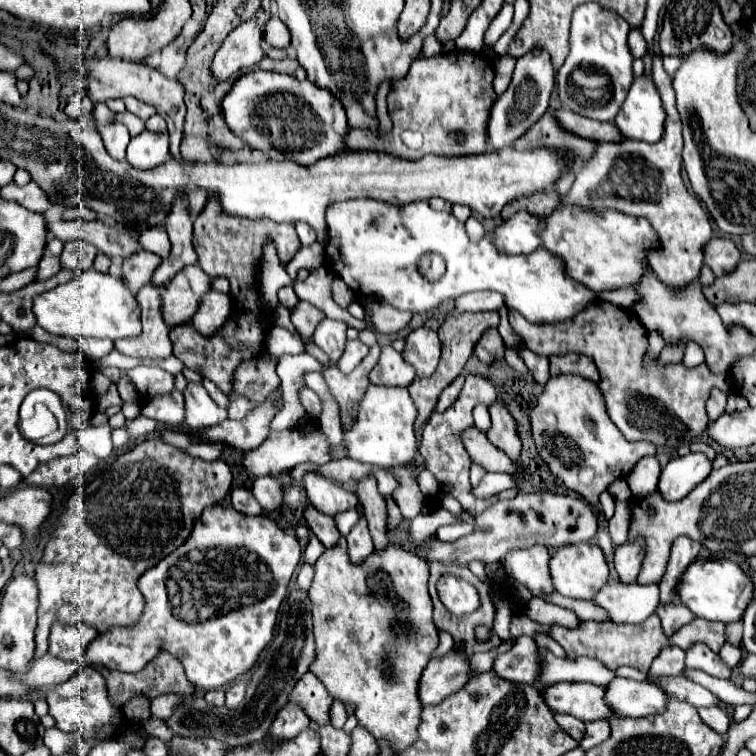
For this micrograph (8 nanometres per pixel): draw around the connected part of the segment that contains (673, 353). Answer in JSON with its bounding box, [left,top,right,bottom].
[659,345,685,365]

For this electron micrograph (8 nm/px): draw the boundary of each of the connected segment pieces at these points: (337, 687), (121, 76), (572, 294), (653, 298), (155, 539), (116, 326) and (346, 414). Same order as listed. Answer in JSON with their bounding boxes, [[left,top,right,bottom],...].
[[309,523,439,753],[83,57,185,161],[325,199,599,323],[633,271,755,375],[43,437,233,635],[33,269,141,341],[325,353,379,423]]

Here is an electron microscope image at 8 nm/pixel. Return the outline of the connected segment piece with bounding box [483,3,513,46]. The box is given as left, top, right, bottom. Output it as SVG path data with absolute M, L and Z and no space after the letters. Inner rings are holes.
M505 3L505 5L501 7L501 11L497 13L497 19L495 19L495 21L491 23L491 27L485 31L484 46L493 46L497 39L509 29L511 19L513 19L513 5Z

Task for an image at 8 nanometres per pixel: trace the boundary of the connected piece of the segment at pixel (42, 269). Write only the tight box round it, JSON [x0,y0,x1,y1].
[35,257,61,280]

